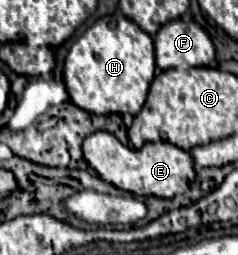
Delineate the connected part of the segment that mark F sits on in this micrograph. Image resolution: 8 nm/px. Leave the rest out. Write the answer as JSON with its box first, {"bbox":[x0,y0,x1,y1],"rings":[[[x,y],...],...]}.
{"bbox":[154,19,214,69],"rings":[[[174,19],[154,35],[156,65],[160,69],[204,67],[214,61],[214,45],[208,33],[194,21]]]}

